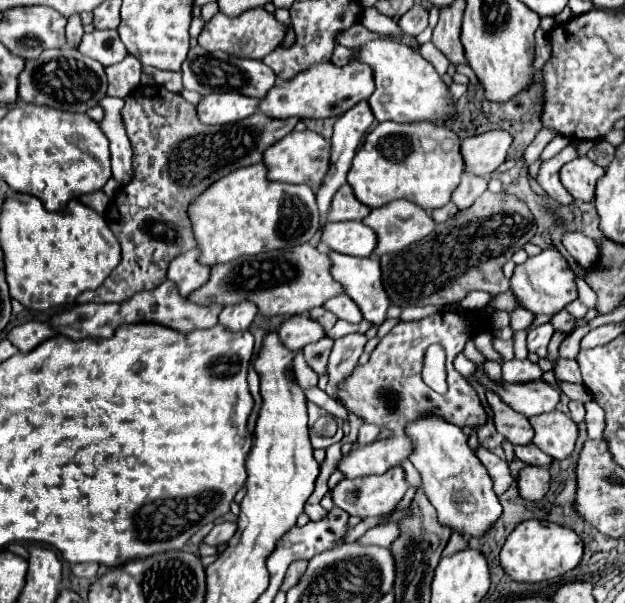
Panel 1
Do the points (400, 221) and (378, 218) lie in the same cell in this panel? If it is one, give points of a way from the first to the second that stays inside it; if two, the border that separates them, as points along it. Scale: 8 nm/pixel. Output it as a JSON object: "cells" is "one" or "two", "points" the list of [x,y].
{"cells":"one","points":[[389,216]]}

